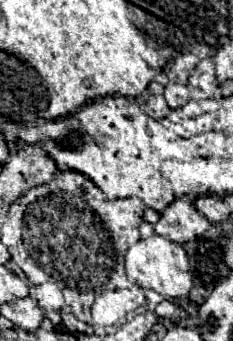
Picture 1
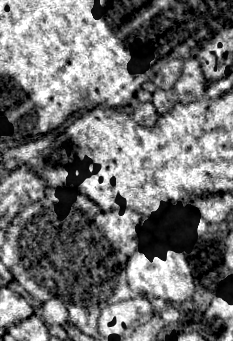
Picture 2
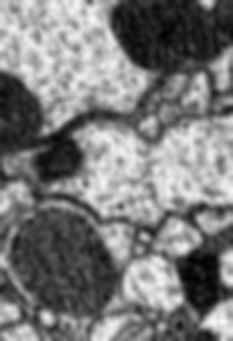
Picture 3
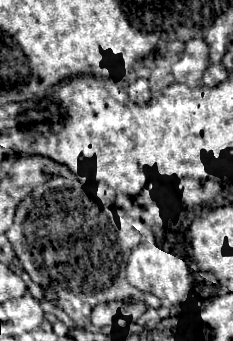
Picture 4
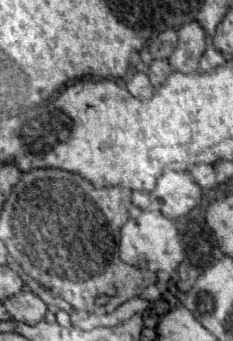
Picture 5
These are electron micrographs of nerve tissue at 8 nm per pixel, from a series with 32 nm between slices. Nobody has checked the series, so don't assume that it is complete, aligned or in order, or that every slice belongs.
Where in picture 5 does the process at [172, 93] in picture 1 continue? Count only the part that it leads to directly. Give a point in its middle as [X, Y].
[159, 71]

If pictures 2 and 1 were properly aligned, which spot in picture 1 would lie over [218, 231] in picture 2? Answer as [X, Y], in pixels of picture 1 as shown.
[220, 230]

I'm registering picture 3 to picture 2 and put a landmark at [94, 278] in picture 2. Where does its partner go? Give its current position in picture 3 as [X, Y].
[88, 285]

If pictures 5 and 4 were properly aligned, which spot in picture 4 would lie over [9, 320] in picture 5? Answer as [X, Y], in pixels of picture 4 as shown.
[6, 323]

